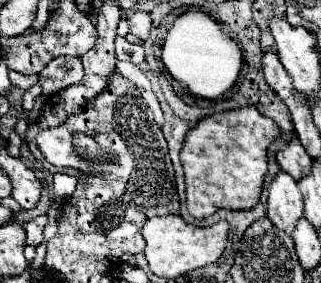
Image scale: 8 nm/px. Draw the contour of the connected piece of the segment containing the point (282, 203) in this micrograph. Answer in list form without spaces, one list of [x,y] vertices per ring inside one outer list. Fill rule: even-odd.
[[[279,172],[271,182],[267,212],[269,220],[289,236],[293,234],[297,220],[303,218],[303,198],[297,182],[293,182],[289,174]]]

